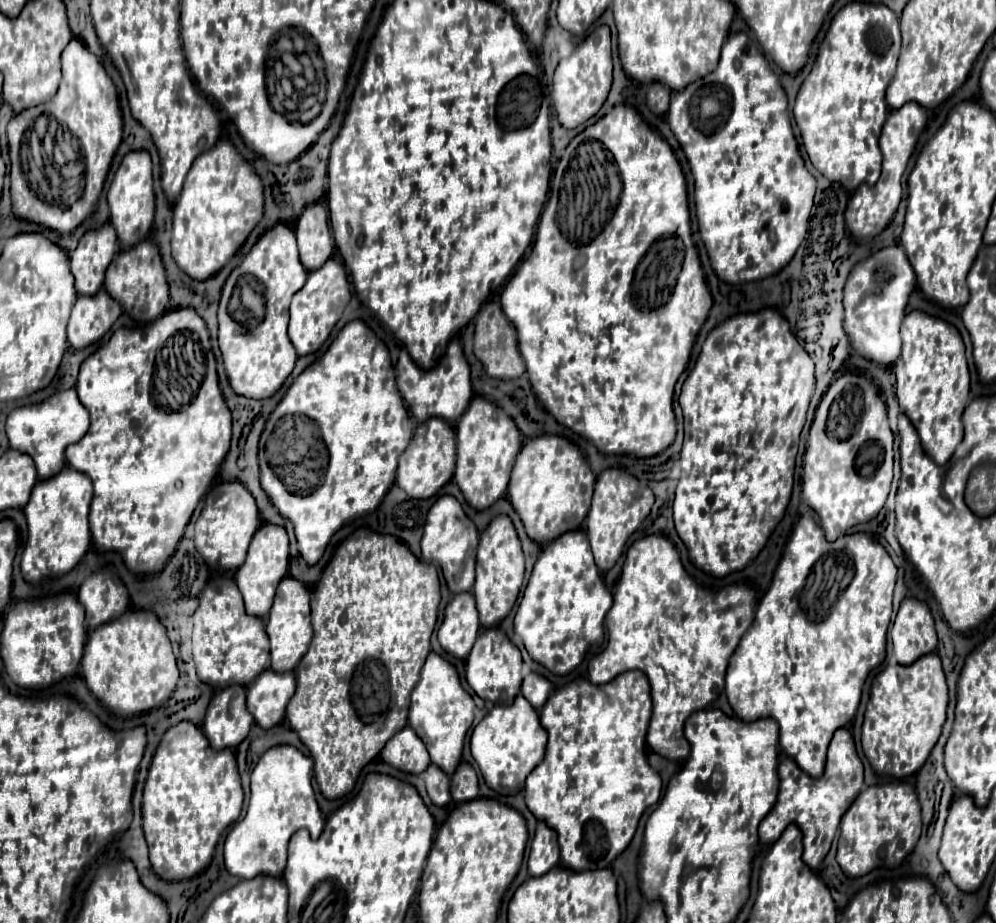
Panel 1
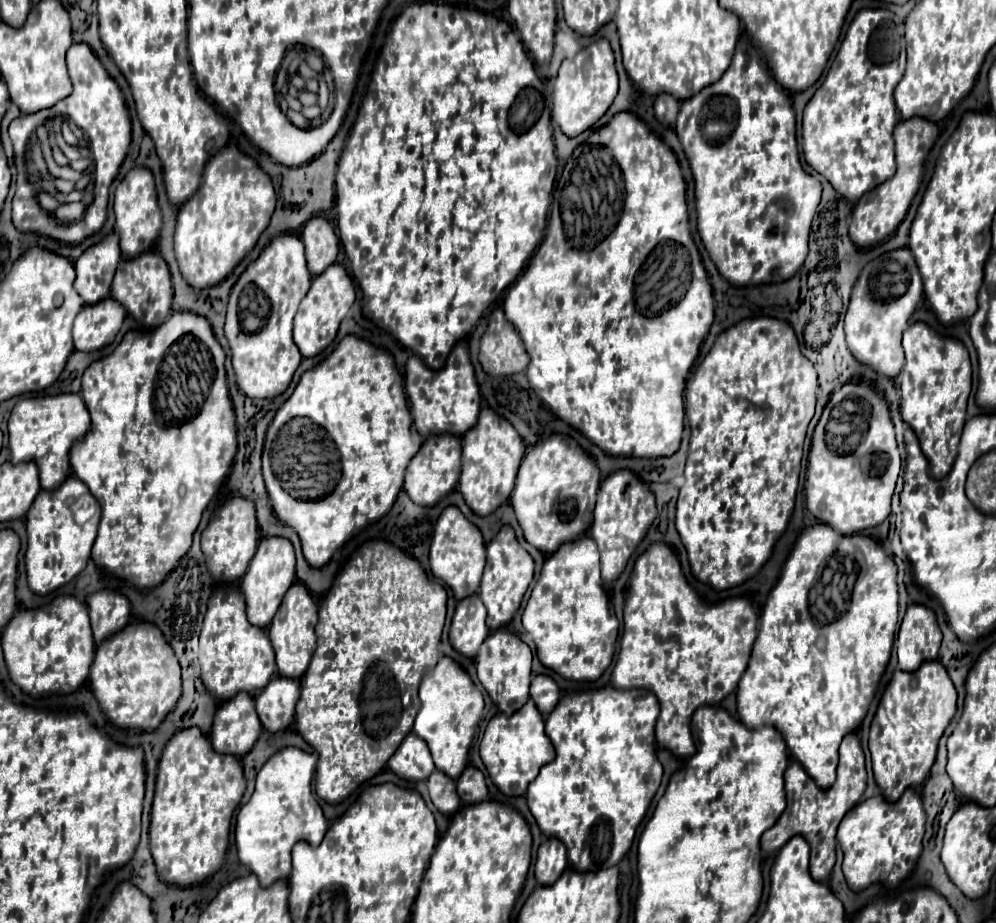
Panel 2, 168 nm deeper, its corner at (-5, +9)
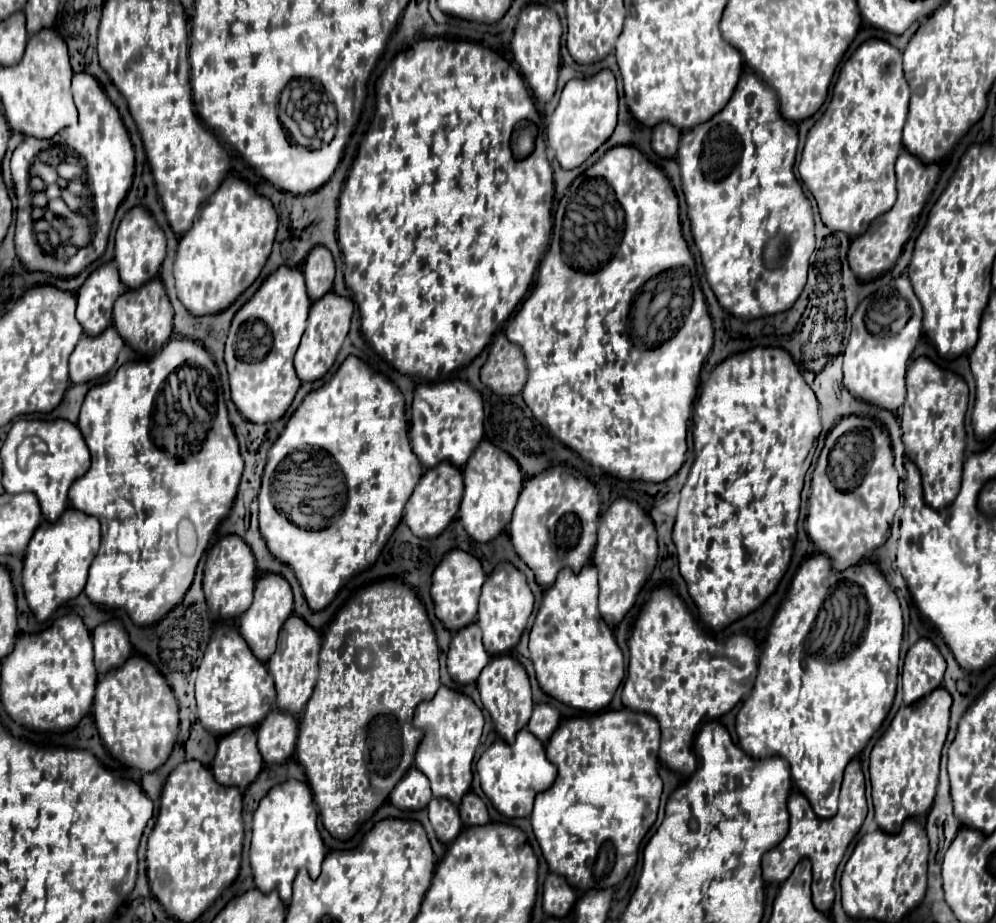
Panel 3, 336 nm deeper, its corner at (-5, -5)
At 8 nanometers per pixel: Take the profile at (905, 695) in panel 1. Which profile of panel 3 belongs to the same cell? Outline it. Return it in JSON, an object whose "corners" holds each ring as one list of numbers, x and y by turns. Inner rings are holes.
{"corners":[[944,687,912,705,902,705,886,733,874,745,870,753,870,783,880,831,896,835,906,819,928,813,932,807,938,787,940,753,948,735,950,705,952,697]]}

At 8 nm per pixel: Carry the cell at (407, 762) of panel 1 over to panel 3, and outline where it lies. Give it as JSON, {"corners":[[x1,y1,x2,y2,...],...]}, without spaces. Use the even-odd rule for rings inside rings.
{"corners":[[412,767,404,779,394,787,390,795,390,803,398,809,408,811,420,811,424,809,432,799,432,791,428,787,428,777,420,773,416,767]]}

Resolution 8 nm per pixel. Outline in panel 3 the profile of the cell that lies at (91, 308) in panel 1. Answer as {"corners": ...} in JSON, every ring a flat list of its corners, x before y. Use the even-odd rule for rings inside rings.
{"corners":[[108,327,104,335,98,335,96,339,88,339,88,335,82,335,74,353,70,355,70,381,72,383,88,383,96,377,106,375,122,349,124,341,120,335,116,335,114,327]]}

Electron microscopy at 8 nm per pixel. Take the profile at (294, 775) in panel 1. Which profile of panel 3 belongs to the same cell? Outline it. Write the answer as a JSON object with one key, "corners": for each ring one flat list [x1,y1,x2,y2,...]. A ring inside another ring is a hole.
{"corners":[[290,779,288,783,272,787,268,799,260,803,252,823,250,865,254,871,254,883,260,891,278,891,280,899,288,903,292,899,292,883,300,869,306,869,312,879,320,875,320,865,326,857,322,837,316,827,316,807,306,783]]}

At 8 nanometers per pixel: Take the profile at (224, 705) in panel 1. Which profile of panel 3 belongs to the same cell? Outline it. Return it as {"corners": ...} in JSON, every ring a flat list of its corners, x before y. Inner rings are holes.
{"corners":[[248,727,248,731,224,735,224,739,218,741,212,773,220,785,246,789,250,783,254,783,262,767,264,761,256,751,256,731,252,727]]}

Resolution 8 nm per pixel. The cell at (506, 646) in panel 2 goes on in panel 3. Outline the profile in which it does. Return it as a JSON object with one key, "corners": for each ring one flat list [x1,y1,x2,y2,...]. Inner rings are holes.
{"corners":[[498,655,496,659,490,659,488,667,484,667,476,685,478,685,480,697,482,697,482,705,484,705,484,709,488,709,488,713,492,717,496,733,504,739,504,743,512,745,516,739,516,733,526,727,526,723,532,715,532,707,534,707,526,669,514,657]]}

